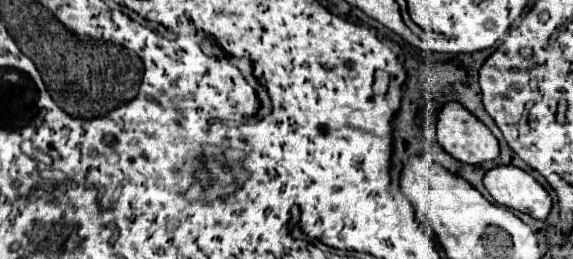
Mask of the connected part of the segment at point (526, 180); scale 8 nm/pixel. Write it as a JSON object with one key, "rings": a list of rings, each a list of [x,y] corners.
{"rings":[[[494,166],[484,174],[484,186],[490,196],[512,210],[544,220],[550,212],[552,198],[526,170],[516,166]]]}

